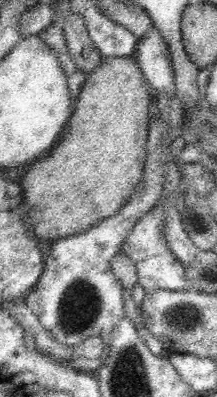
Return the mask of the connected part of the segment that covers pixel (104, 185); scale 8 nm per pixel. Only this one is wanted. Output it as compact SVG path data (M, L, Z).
M135 56L103 57L100 64L86 74L62 136L46 158L36 160L28 168L20 184L21 208L24 209L26 224L32 236L52 242L76 236L92 226L102 224L110 216L116 216L124 208L124 204L135 194L143 180L143 162L151 120L148 105L152 95L148 91Z

